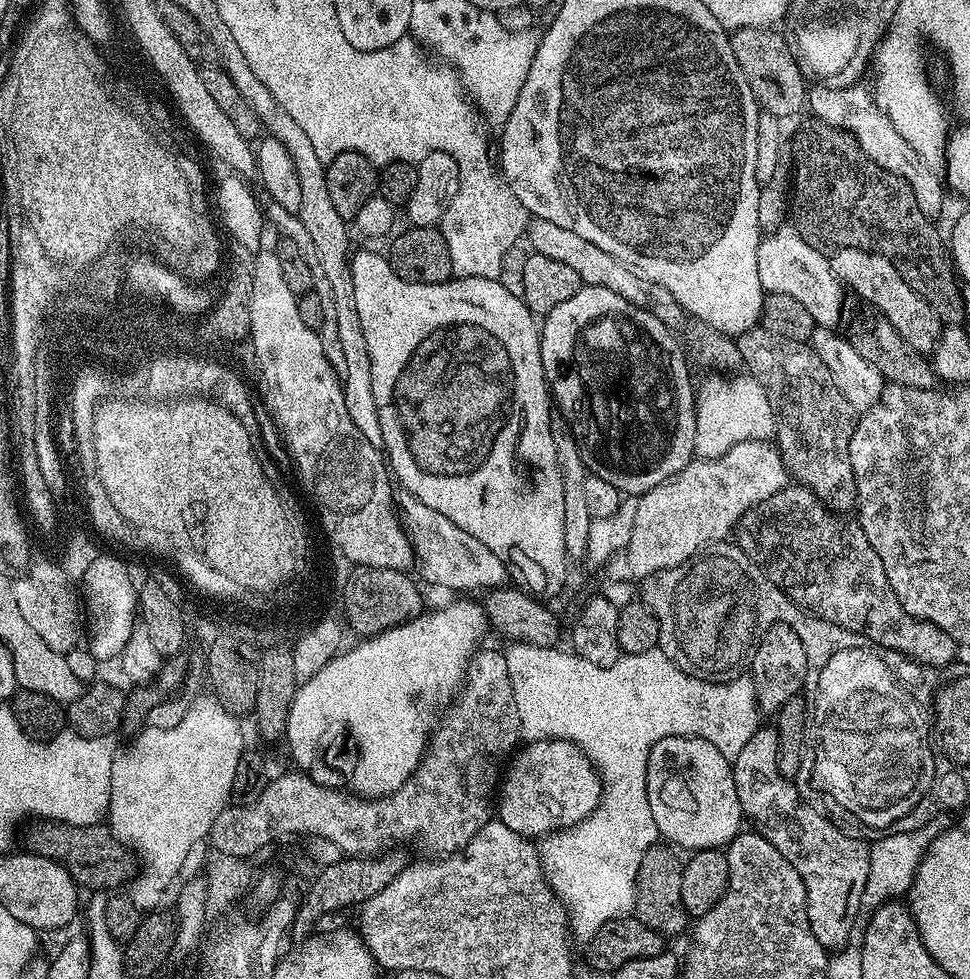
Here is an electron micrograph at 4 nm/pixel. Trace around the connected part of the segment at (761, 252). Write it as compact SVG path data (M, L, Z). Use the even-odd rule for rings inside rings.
M781 226L769 231L763 237L758 246L758 282L762 282L765 293L787 294L789 298L794 298L806 306L810 318L822 328L835 329L836 323L840 320L840 299L846 296L845 289L842 287L840 279L834 274L831 259L821 249L810 246L802 238L802 234L796 232L795 227Z

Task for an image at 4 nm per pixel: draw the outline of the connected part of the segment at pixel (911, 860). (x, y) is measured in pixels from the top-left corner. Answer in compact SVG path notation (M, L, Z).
M945 815L936 816L932 821L927 822L926 825L919 827L916 830L910 830L909 833L902 833L899 830L892 830L889 831L887 834L889 836L884 836L881 838L881 840L871 841L870 847L868 849L868 853L870 854L870 874L866 878L866 890L862 890L862 902L860 903L860 911L864 914L871 914L876 911L877 908L880 907L882 904L889 903L890 901L893 901L895 898L900 898L907 893L908 889L912 887L912 882L914 878L916 877L916 871L918 870L918 866L922 862L922 858L926 853L928 853L928 847L932 845L936 841L936 839L939 838L944 833L944 829L949 827L949 820Z

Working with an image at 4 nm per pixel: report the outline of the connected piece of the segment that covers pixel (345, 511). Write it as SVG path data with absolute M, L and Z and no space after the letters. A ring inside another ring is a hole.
M276 251L263 252L254 260L253 293L250 297L250 330L258 376L262 384L264 380L264 404L288 443L286 448L291 463L302 469L302 480L315 493L316 518L319 518L329 542L351 565L400 571L409 569L409 565L415 563L415 552L399 515L392 512L393 481L390 479L385 453L370 443L358 430L358 426L354 426L354 422L350 422L344 385L327 361L319 331L302 322L302 314L298 314L296 305L298 297L282 278L282 266L278 263Z

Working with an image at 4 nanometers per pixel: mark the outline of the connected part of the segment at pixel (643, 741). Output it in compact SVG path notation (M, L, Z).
M509 643L503 649L506 658L506 670L510 674L510 686L514 694L514 703L518 710L518 722L520 723L520 734L525 741L533 740L568 740L571 744L576 744L590 758L590 762L596 768L596 773L600 775L602 791L600 793L600 804L591 814L582 822L578 822L573 828L566 828L563 832L554 832L550 836L543 837L538 844L538 855L540 864L544 867L544 876L548 880L549 886L556 891L556 896L564 903L568 909L568 926L573 937L576 936L584 942L591 942L598 934L598 930L602 930L602 926L606 926L606 922L618 920L627 917L633 911L636 902L636 875L638 874L638 866L644 857L644 844L616 844L616 800L624 800L624 804L628 804L628 800L640 800L640 796L648 796L646 790L646 770L648 769L648 759L650 758L650 750L658 742L662 742L662 738L670 738L671 736L697 736L706 742L710 742L714 746L718 746L718 750L728 760L735 760L736 755L742 750L742 746L746 746L746 742L750 742L750 738L758 727L756 714L758 715L758 707L756 701L756 690L751 679L736 680L729 679L727 682L717 682L715 680L701 680L698 676L686 674L678 666L674 666L674 662L670 662L670 658L666 658L666 654L661 652L659 647L651 648L646 654L630 654L629 656L621 654L618 662L614 662L614 666L603 668L602 666L594 666L590 662L583 660L581 656L577 656L571 650L560 652L559 647L539 648L538 646L528 644Z

